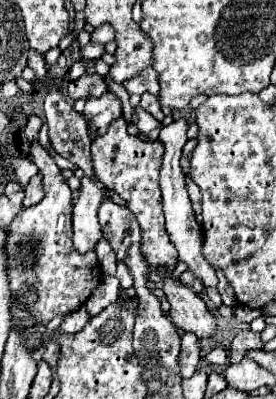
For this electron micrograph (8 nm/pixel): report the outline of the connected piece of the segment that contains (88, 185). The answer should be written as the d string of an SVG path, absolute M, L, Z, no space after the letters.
M81 178L81 194L73 208L73 244L81 252L95 250L95 244L101 238L97 210L105 196L107 188L97 178Z

